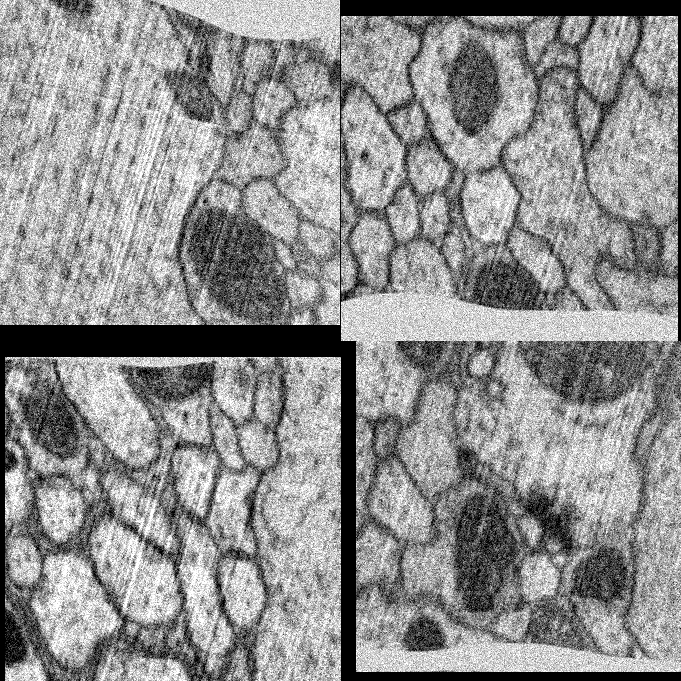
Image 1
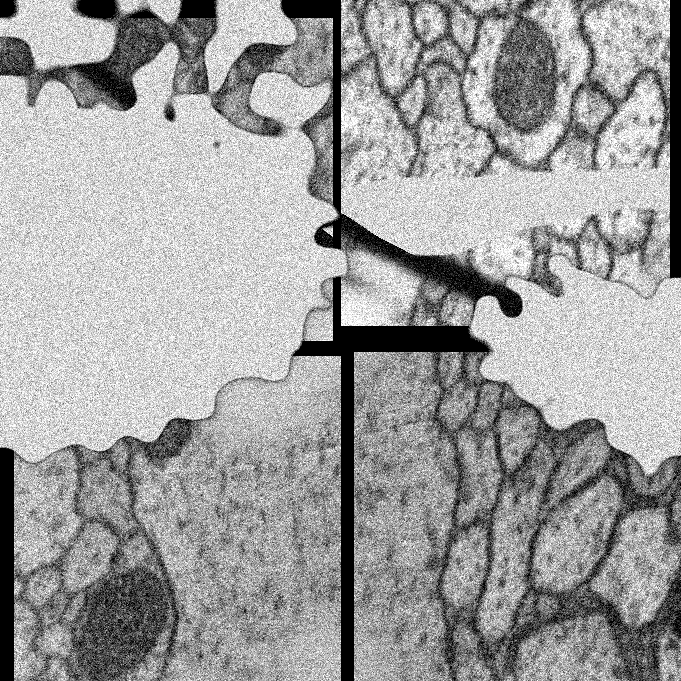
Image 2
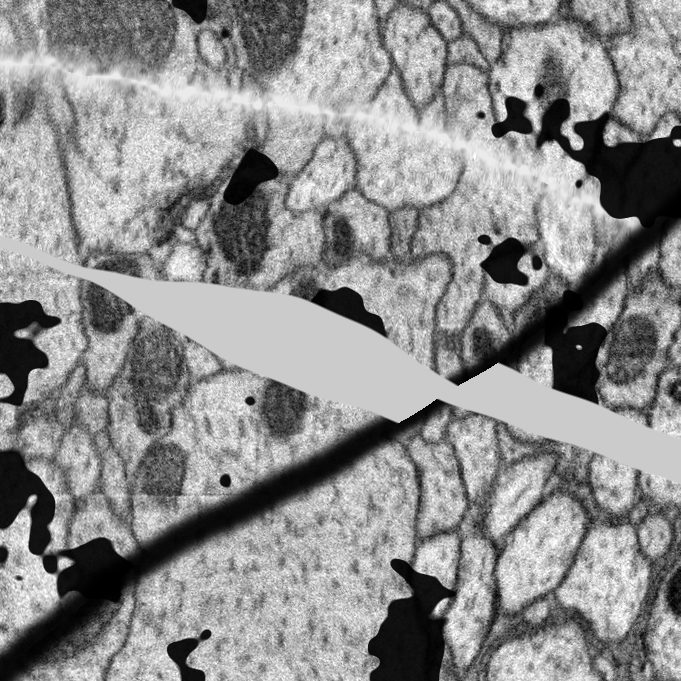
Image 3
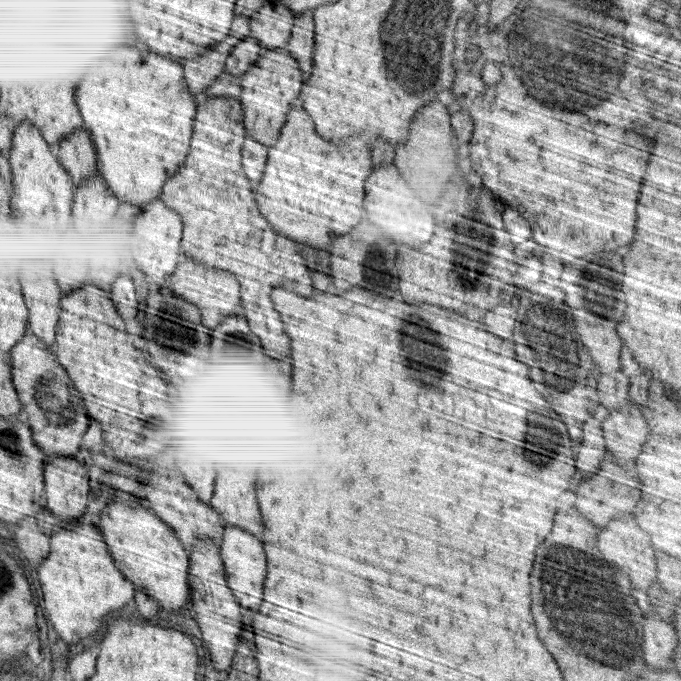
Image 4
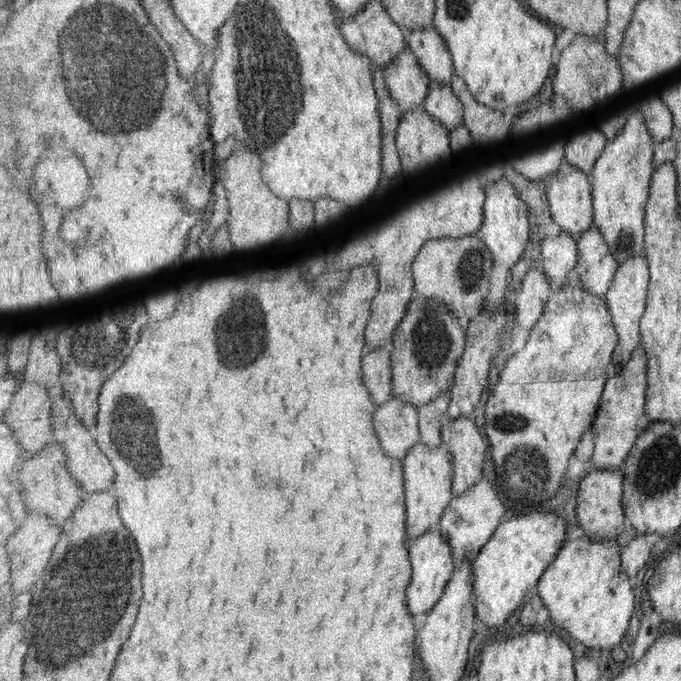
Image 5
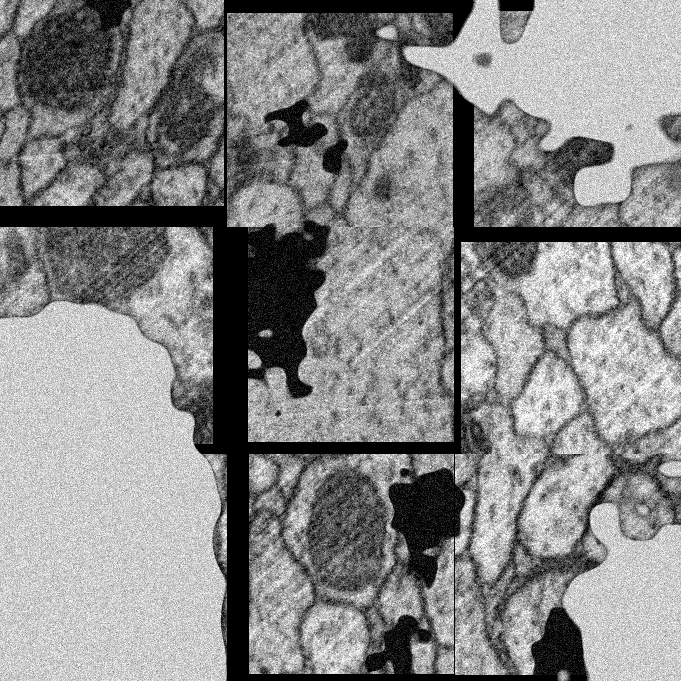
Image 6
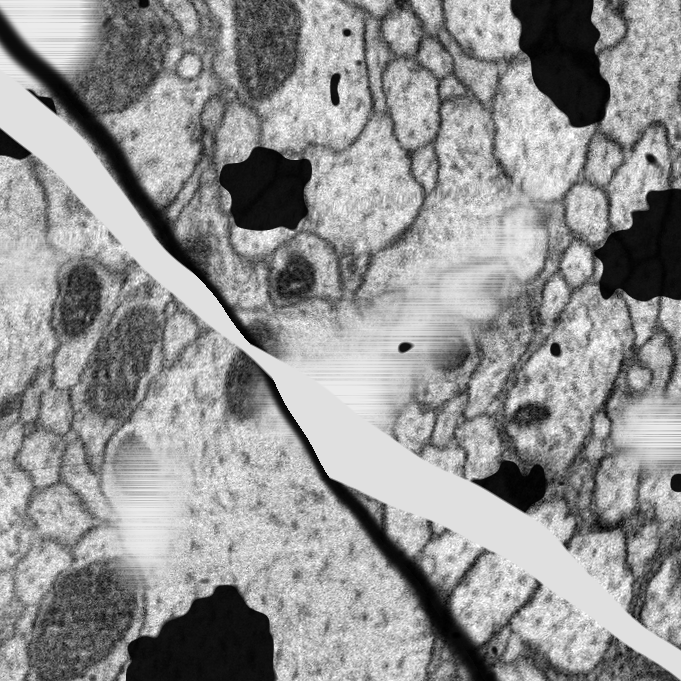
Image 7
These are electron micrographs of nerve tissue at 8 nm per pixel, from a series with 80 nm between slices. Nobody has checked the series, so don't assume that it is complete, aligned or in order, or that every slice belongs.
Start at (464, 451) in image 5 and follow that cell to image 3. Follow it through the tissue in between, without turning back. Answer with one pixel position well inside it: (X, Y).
(477, 441)

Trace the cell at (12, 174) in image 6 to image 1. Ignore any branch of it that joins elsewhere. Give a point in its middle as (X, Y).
(227, 520)

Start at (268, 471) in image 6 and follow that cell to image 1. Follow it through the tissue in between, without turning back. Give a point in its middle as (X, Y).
(573, 24)

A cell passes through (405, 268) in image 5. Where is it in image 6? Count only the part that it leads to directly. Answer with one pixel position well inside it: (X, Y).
(267, 647)

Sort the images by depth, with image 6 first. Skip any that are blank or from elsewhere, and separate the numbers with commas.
6, 2, 1, 3, 4, 7, 5

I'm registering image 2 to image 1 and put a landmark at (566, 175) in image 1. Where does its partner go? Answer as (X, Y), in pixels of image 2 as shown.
(427, 167)

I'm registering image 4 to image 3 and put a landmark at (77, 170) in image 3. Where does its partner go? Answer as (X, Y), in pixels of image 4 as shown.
(626, 173)

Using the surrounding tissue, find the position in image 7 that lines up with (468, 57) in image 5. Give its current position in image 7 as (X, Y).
(459, 22)

